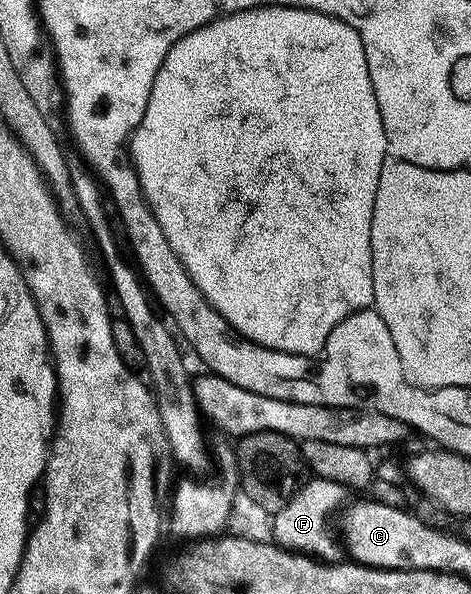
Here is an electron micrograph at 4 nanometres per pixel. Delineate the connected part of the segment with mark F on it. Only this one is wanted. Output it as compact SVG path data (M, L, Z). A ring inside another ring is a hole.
M317 478L309 479L298 490L297 496L273 517L275 545L297 554L305 554L306 557L317 558L318 561L330 565L341 565L345 561L346 550L339 541L337 543L332 538L328 530L328 520L331 514L349 501L348 497L350 492L342 485Z

